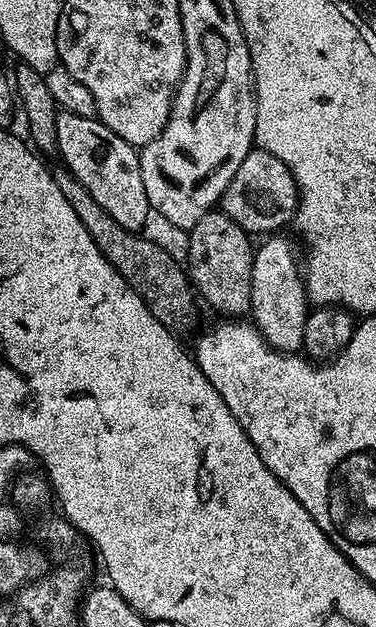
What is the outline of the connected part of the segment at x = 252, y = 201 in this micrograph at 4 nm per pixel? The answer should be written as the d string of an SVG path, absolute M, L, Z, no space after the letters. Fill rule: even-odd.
M252 147L249 155L245 155L241 167L237 167L237 175L229 187L225 187L218 208L249 235L271 235L282 230L279 229L282 225L290 226L294 222L295 212L299 209L299 188L289 167L285 167L277 155Z

